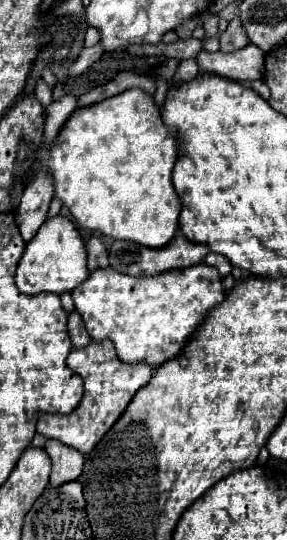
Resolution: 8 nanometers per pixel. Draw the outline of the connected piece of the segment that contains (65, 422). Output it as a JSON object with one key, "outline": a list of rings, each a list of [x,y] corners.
{"outline":[[[107,339],[91,341],[87,349],[73,349],[67,357],[67,365],[75,373],[79,373],[79,377],[85,383],[81,405],[69,415],[61,415],[61,413],[41,415],[41,419],[37,421],[37,433],[45,435],[47,439],[57,439],[69,447],[75,447],[81,453],[89,453],[97,445],[99,437],[103,437],[111,429],[111,425],[119,419],[119,415],[125,411],[135,391],[149,383],[153,375],[153,367],[149,367],[145,361],[135,365],[119,361],[113,343]]]}

